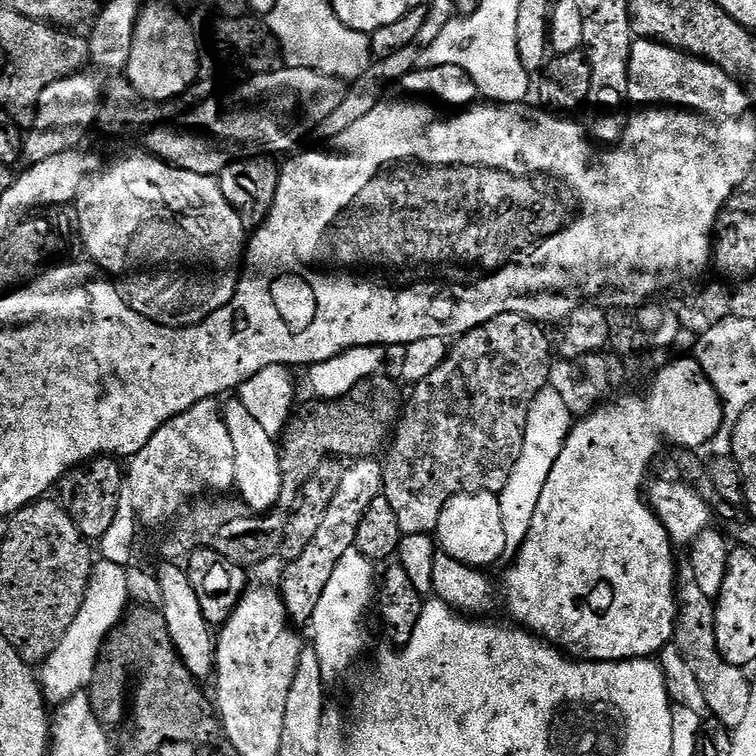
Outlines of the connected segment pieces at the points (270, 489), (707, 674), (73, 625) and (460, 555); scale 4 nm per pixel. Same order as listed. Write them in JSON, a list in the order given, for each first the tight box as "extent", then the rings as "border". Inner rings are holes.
[{"extent":[222,398,282,514],"border":[[[239,398],[228,399],[223,401],[222,415],[225,428],[230,434],[230,442],[233,443],[235,491],[240,491],[240,496],[250,511],[260,512],[256,514],[271,513],[280,504],[282,494],[282,470],[277,441],[266,434],[262,426],[258,426],[258,422],[251,417],[250,410],[242,406]]]},{"extent":[674,562,753,730],"border":[[[687,562],[676,569],[676,634],[674,645],[704,693],[707,711],[729,730],[736,728],[745,714],[753,685],[744,677],[744,668],[722,658],[716,641],[716,606],[713,597],[702,594]]]},{"extent":[38,559,130,705],"border":[[[97,559],[92,566],[92,577],[86,590],[86,598],[74,622],[70,622],[70,630],[62,638],[48,659],[42,665],[38,679],[49,705],[60,704],[71,698],[75,692],[83,693],[92,675],[96,673],[96,663],[100,657],[100,650],[108,635],[116,629],[117,624],[124,619],[124,613],[129,607],[130,597],[127,590],[126,568],[115,565],[103,559]]]},{"extent":[434,492,508,570],"border":[[[475,492],[474,494],[458,494],[454,498],[450,498],[446,502],[446,506],[442,506],[440,517],[436,519],[436,531],[434,533],[435,539],[438,541],[439,547],[442,549],[443,555],[454,558],[458,562],[468,565],[470,568],[477,570],[487,569],[487,564],[492,564],[500,555],[505,555],[508,549],[508,539],[506,538],[506,530],[502,530],[502,512],[500,510],[500,497],[495,492]]]}]

